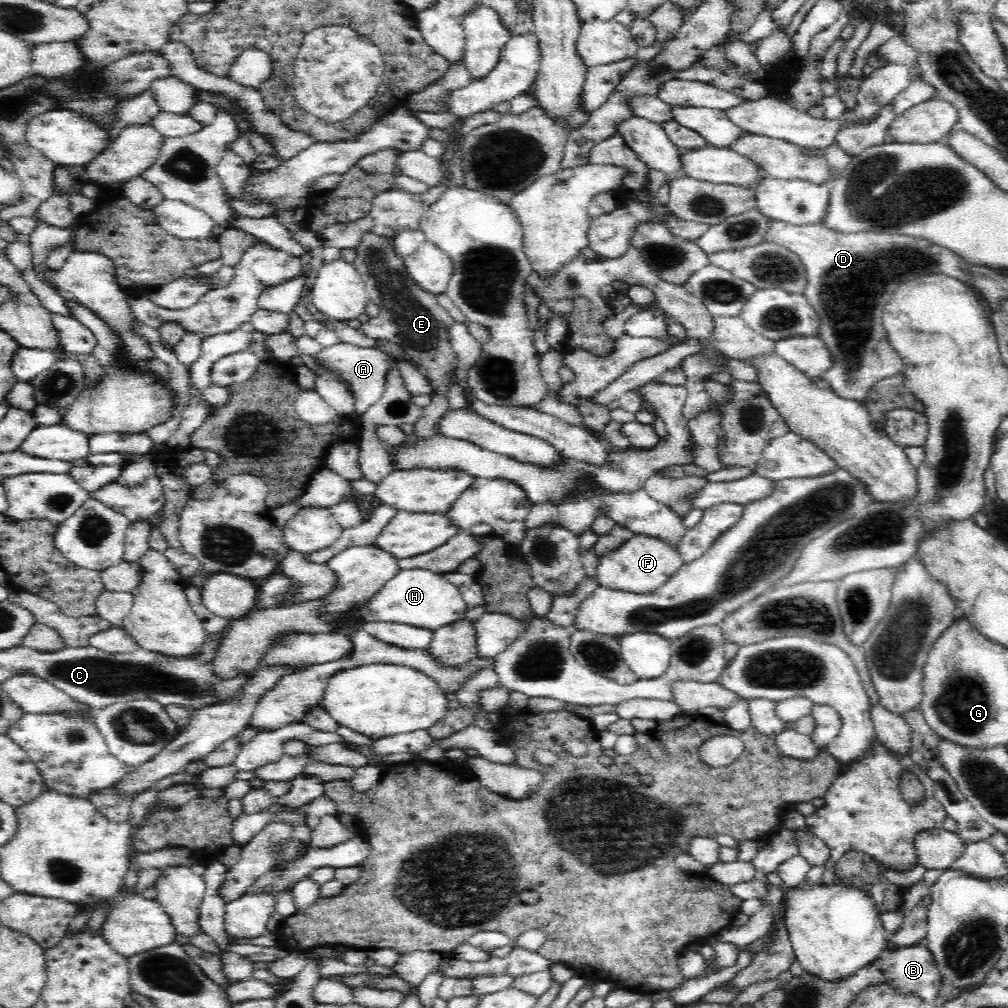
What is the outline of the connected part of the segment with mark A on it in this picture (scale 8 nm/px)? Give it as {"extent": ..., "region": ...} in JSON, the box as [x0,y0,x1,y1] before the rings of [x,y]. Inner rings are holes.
{"extent":[311,342,394,416],"region":[[[344,342],[326,347],[311,355],[324,369],[337,374],[349,386],[348,389],[353,392],[355,398],[358,416],[382,396],[386,373],[390,367],[394,367],[392,358],[386,352],[375,348],[354,346],[354,344],[344,344]]]}

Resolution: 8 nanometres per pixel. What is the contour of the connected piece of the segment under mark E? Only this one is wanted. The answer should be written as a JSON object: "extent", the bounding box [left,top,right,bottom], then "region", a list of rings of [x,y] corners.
{"extent":[355,233,459,437],"region":[[[369,233],[355,248],[356,271],[364,279],[369,299],[380,307],[378,316],[371,317],[361,329],[369,338],[399,346],[426,375],[433,388],[432,400],[424,408],[422,418],[414,424],[413,437],[429,437],[439,433],[438,419],[450,409],[448,392],[454,386],[455,370],[459,364],[458,355],[451,344],[455,318],[438,302],[436,296],[415,285],[406,273],[404,260],[394,255],[389,243],[390,238]]]}

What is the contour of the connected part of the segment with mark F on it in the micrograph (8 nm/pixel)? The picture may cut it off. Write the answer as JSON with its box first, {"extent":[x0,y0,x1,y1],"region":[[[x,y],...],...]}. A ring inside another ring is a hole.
{"extent":[597,534,684,596],"region":[[[633,534],[628,542],[624,542],[622,548],[599,559],[597,582],[600,587],[608,590],[649,596],[666,584],[682,568],[682,565],[684,561],[676,548],[671,548],[657,538]]]}

